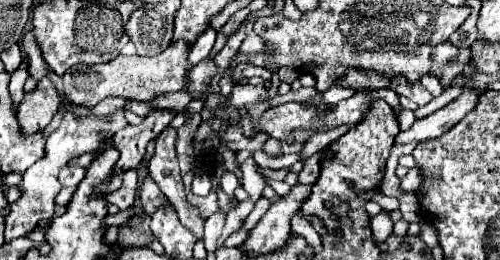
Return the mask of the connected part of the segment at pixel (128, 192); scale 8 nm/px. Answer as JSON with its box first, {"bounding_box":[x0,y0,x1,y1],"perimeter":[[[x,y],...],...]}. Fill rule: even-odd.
{"bounding_box":[107,170,137,210],"perimeter":[[[127,170],[123,174],[123,186],[119,190],[107,194],[107,202],[119,206],[119,210],[125,210],[135,202],[135,194],[137,194],[137,172]]]}

